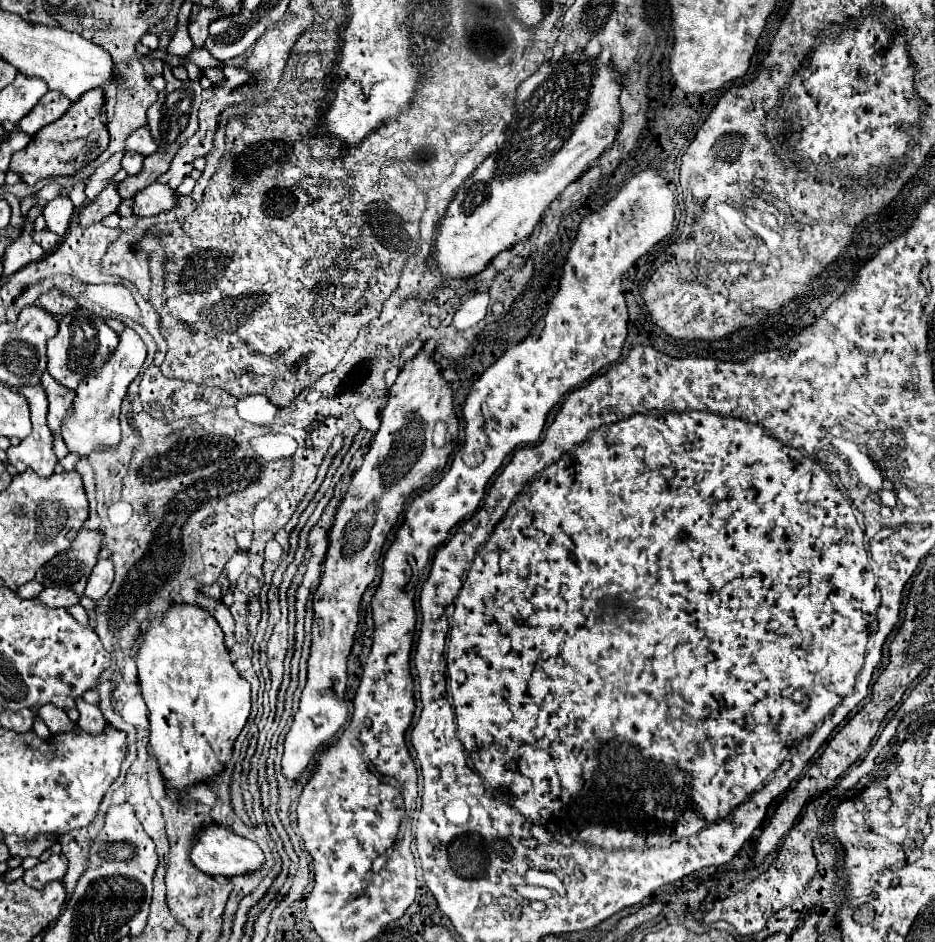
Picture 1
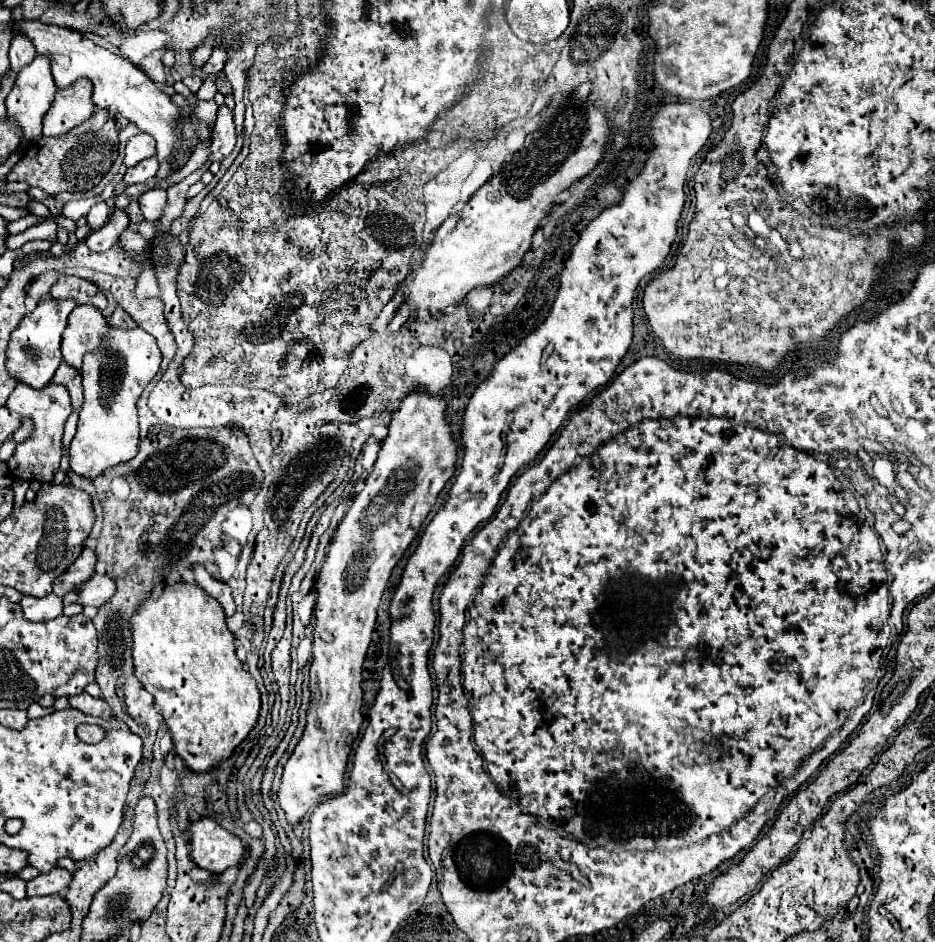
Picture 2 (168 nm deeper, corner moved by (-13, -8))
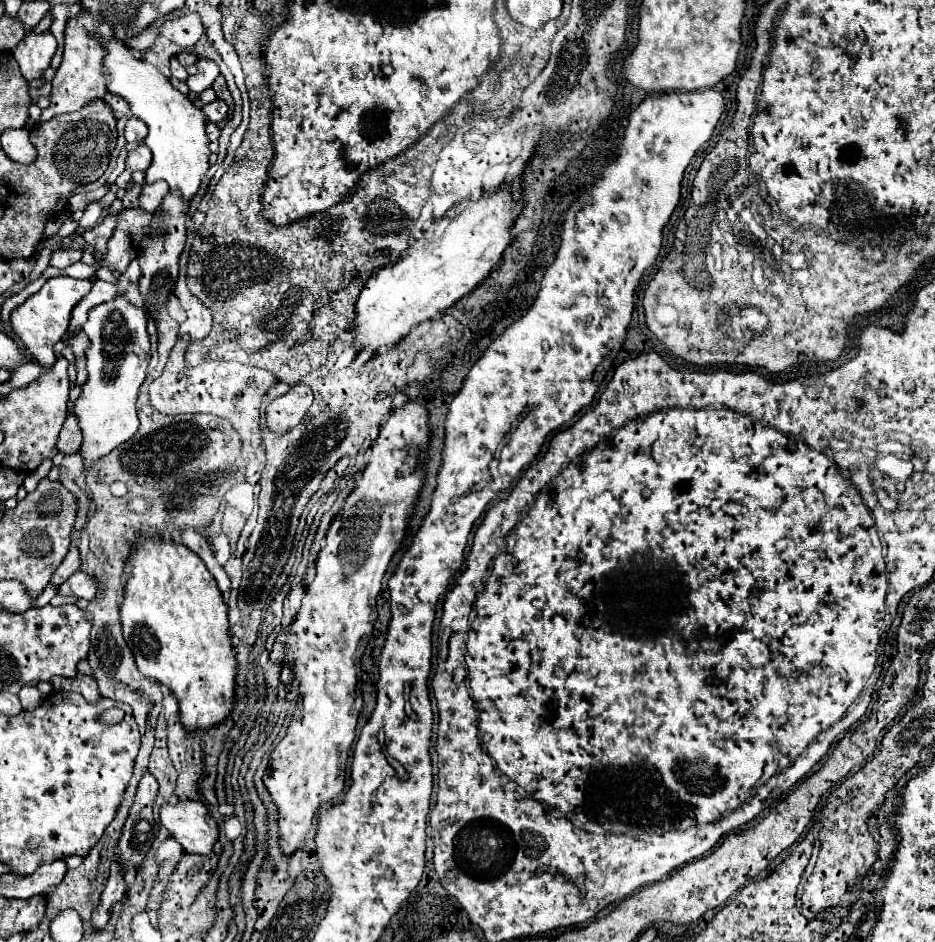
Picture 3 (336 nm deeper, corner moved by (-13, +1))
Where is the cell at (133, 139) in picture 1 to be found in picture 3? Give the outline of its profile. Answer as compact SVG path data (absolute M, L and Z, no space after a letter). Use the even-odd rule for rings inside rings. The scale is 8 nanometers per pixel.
M131 117L131 119L127 121L127 125L125 125L125 139L127 139L129 143L133 143L133 141L141 141L141 139L145 139L145 137L147 137L147 125L145 125L141 119Z

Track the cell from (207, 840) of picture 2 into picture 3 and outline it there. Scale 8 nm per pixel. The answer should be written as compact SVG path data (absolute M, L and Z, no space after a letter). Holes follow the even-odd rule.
M189 799L177 801L175 805L163 803L159 809L159 819L187 853L207 855L213 851L219 829L203 803Z

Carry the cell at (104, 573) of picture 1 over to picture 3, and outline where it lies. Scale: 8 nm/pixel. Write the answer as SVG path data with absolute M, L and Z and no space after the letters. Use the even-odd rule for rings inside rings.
M75 573L71 575L63 585L59 585L57 595L65 595L65 597L77 597L77 599L87 599L91 601L97 593L97 581L91 575Z

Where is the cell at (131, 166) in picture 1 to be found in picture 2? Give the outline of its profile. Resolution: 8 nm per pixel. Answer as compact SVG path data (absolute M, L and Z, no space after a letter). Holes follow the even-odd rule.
M147 158L143 162L139 162L135 168L127 170L123 176L125 184L139 184L139 182L147 182L149 178L153 178L159 170L159 160L155 158Z

